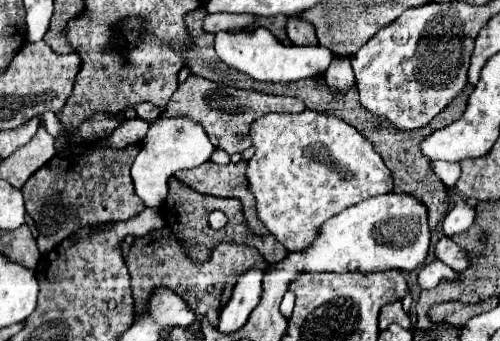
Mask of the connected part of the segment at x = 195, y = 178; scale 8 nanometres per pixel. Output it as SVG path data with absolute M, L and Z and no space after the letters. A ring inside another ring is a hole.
M240 160L238 164L218 166L214 162L204 162L198 168L192 170L180 170L174 174L180 182L188 184L200 194L206 196L226 196L226 198L238 198L244 204L244 214L248 220L248 226L254 234L268 234L264 230L264 224L260 222L256 214L256 202L252 192L248 190L248 178L246 178L246 162Z

